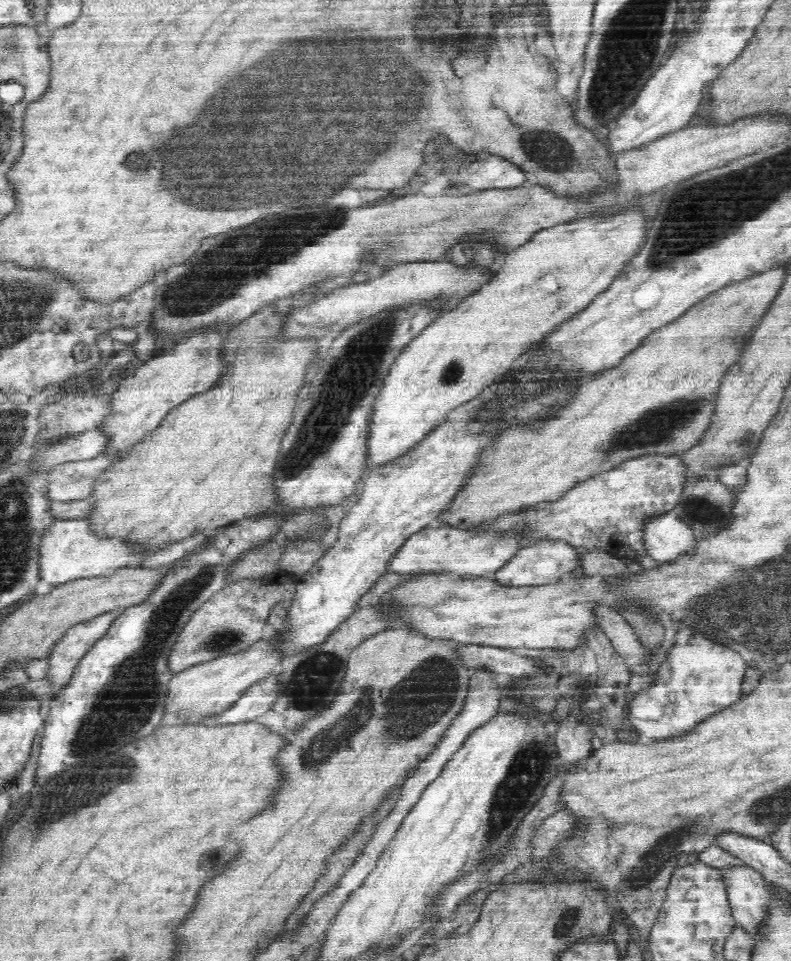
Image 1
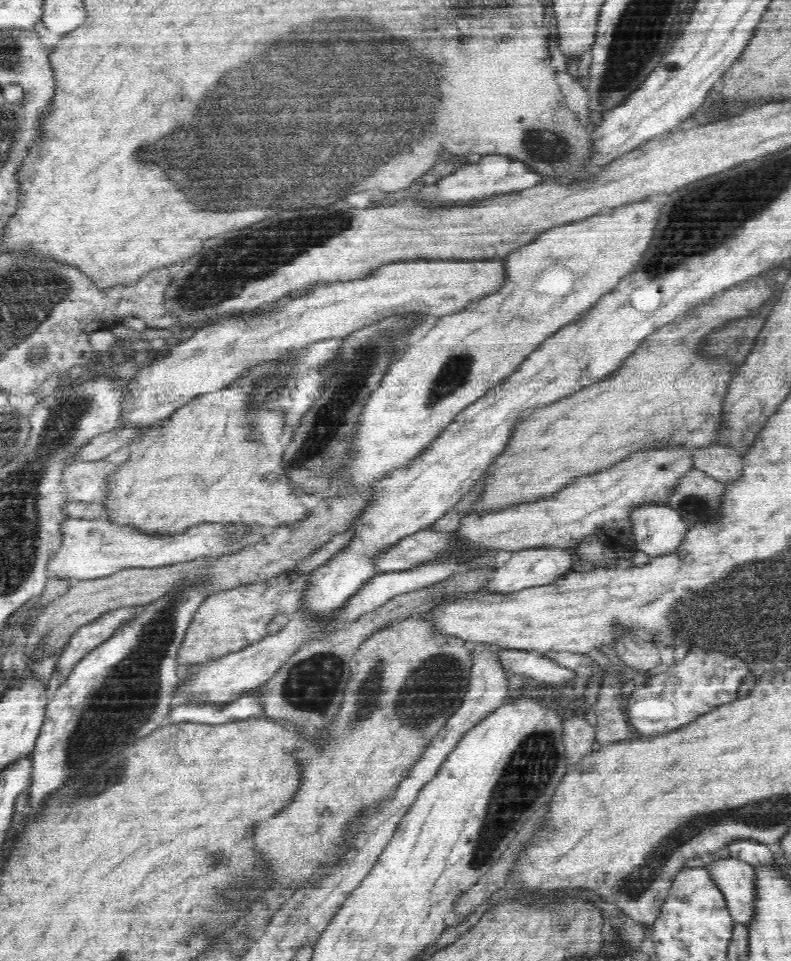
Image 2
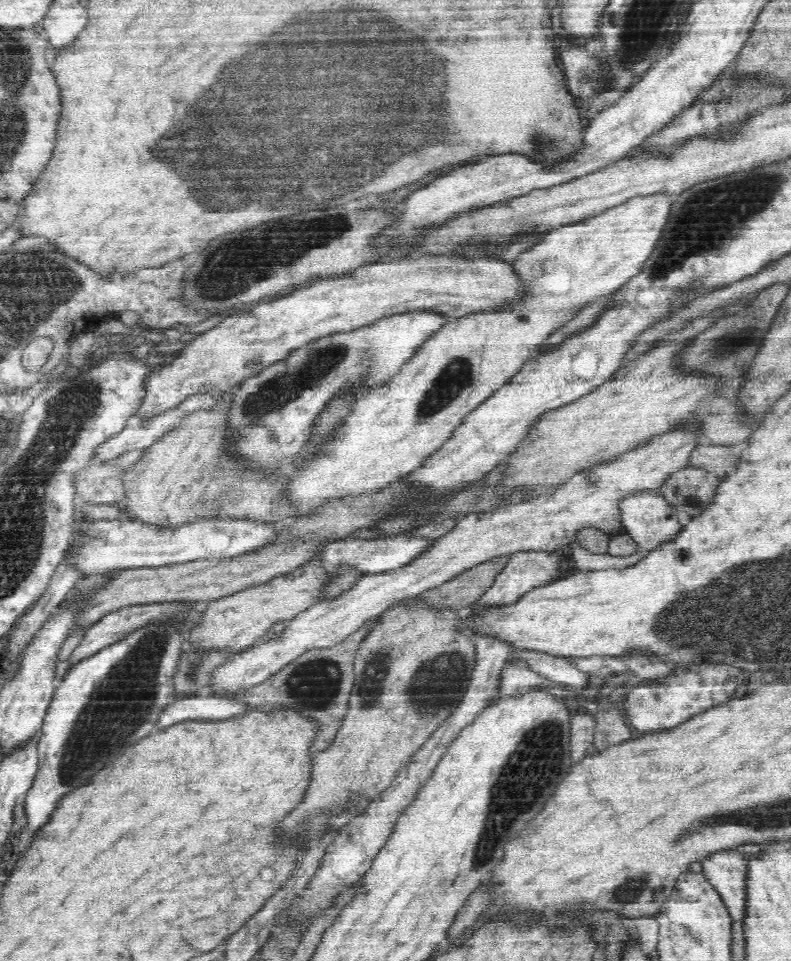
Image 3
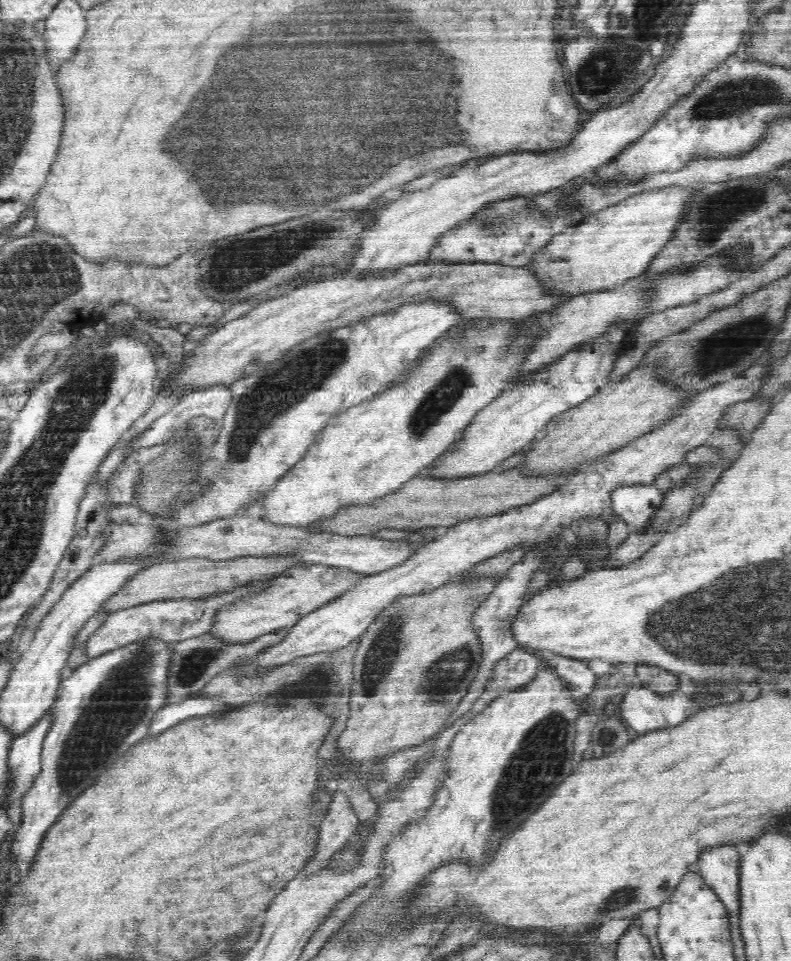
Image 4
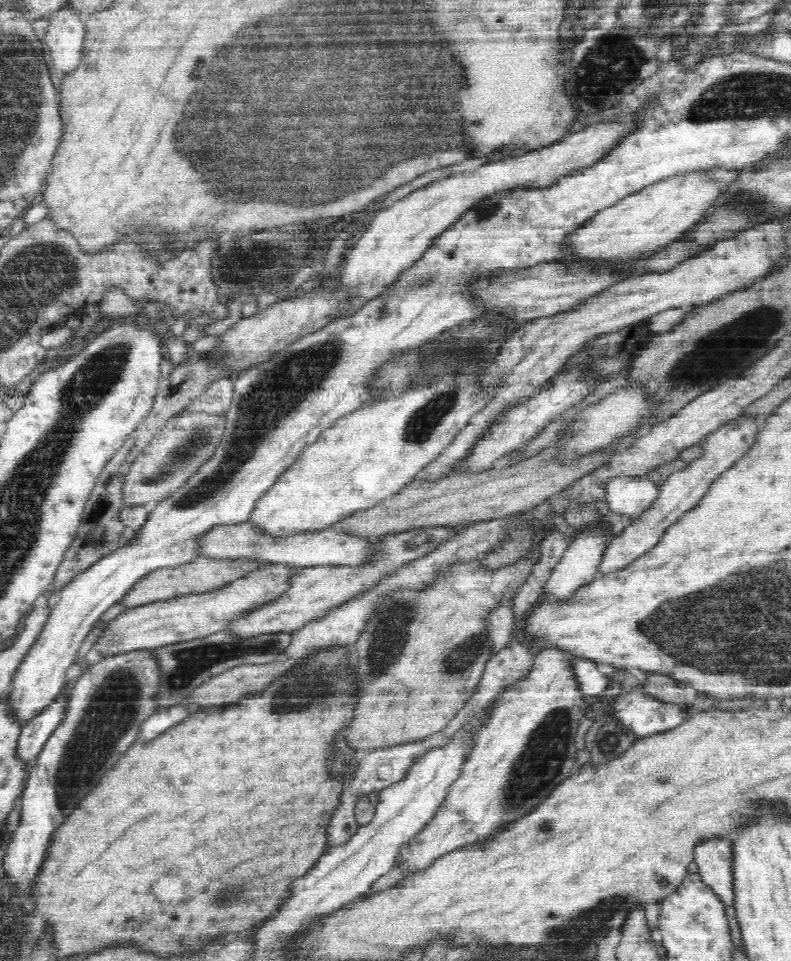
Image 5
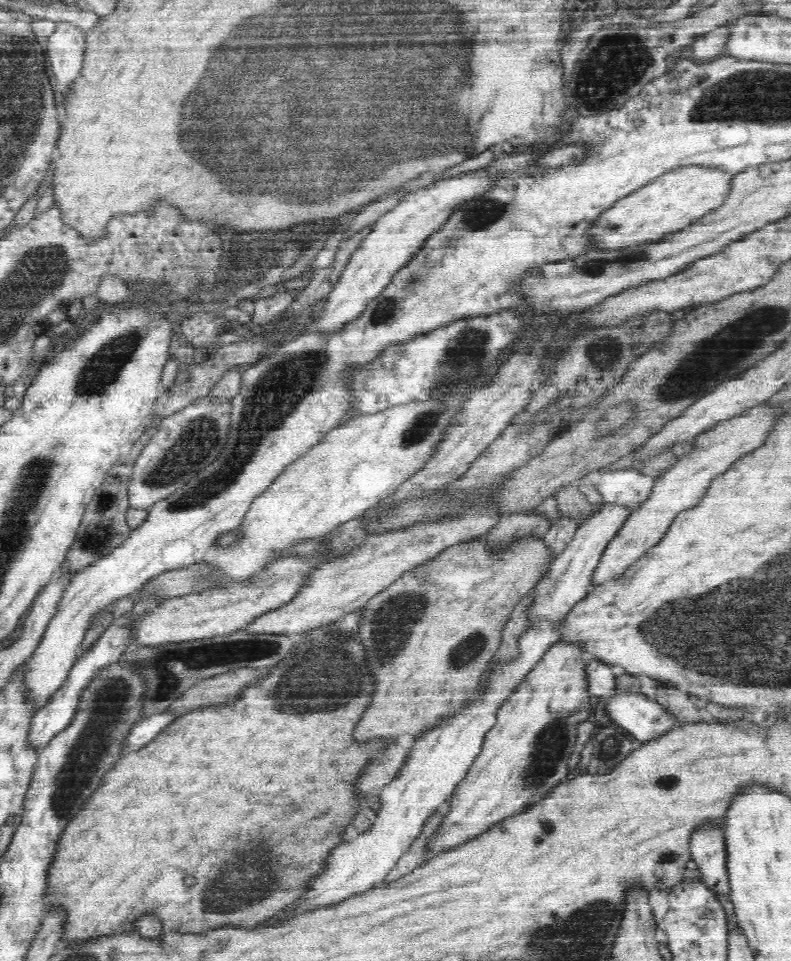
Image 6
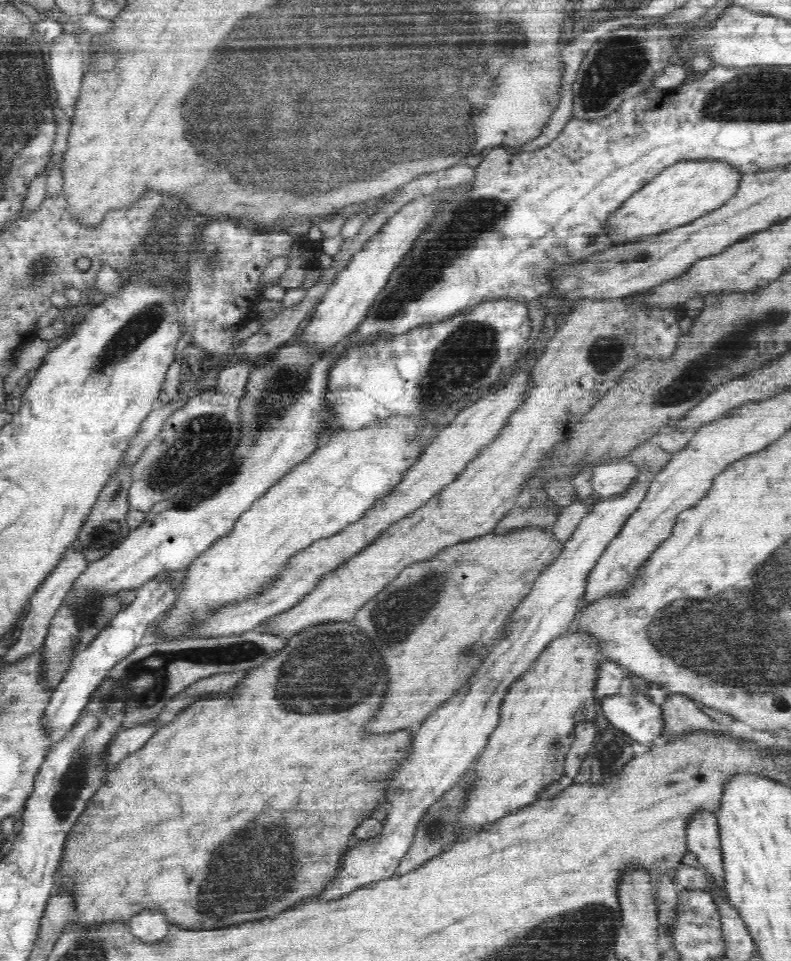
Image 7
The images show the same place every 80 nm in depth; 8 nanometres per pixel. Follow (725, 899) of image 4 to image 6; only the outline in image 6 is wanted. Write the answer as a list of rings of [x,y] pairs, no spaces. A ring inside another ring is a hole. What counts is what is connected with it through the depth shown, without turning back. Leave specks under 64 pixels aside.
[[[704,829],[692,837],[691,855],[702,880],[714,893],[731,896],[728,853],[723,830]]]

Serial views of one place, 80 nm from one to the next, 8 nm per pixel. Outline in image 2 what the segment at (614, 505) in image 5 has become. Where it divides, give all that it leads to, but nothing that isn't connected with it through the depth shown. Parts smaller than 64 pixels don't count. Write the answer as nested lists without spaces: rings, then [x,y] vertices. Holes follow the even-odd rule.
[[[652,505],[634,514],[634,533],[639,539],[640,559],[671,556],[688,540],[691,526],[672,507]]]

